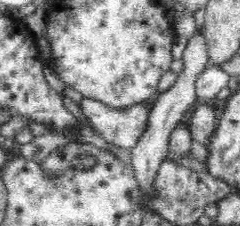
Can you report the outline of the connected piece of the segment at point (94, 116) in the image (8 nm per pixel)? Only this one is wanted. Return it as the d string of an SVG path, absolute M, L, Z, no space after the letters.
M82 98L78 102L78 108L82 116L86 118L87 126L90 126L102 140L120 147L120 150L130 151L138 144L138 137L145 127L150 104L136 104L128 108L114 108L96 99Z

